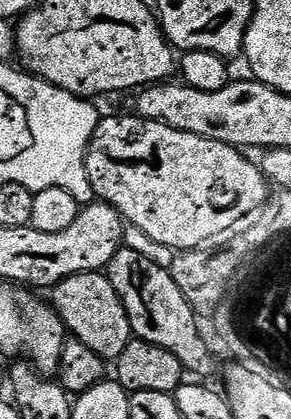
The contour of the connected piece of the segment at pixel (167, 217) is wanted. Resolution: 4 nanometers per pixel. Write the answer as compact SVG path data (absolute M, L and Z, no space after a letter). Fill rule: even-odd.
M129 115L129 117L105 116L96 124L92 138L89 139L88 149L84 152L84 175L88 178L93 194L103 204L111 205L127 224L138 227L138 231L150 235L150 239L154 239L154 243L162 243L173 251L199 250L201 247L207 246L211 237L217 235L218 231L225 231L226 227L229 227L230 223L234 223L240 216L259 209L270 196L270 186L262 175L262 171L258 171L237 146L218 143L214 139L206 139L202 135L178 131L160 121L148 121L145 117L135 115Z

